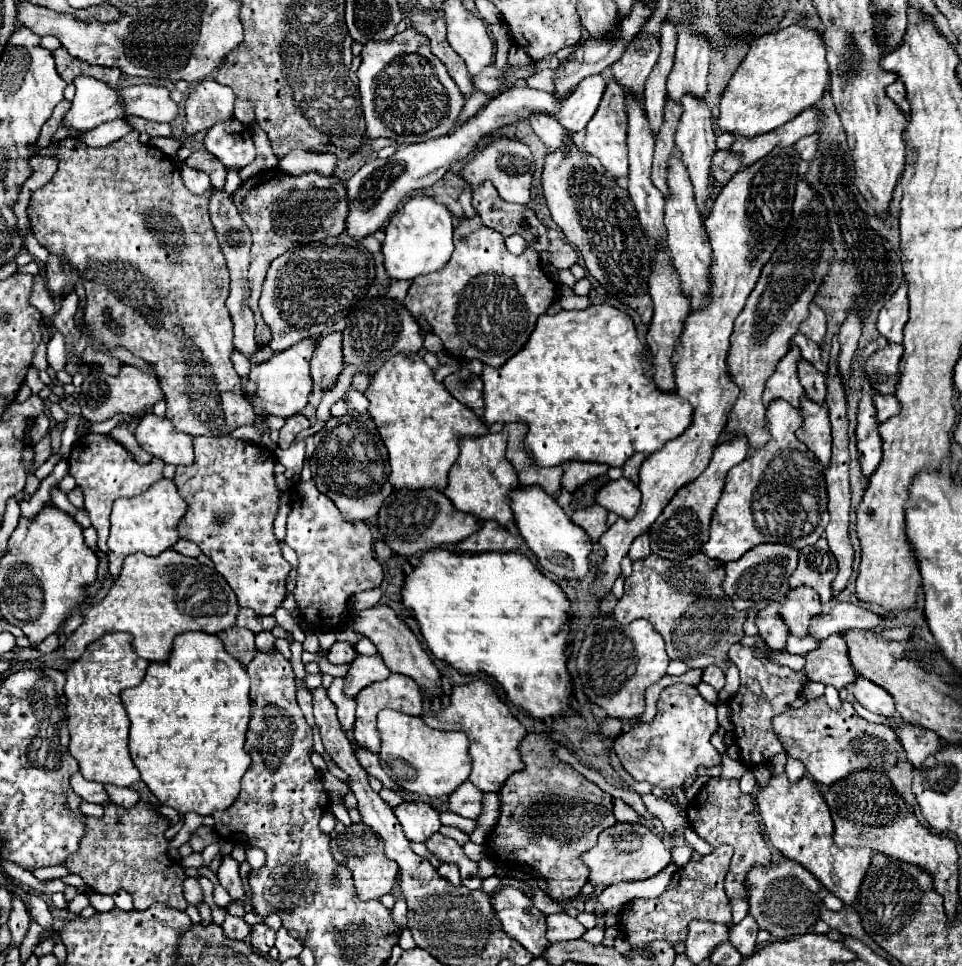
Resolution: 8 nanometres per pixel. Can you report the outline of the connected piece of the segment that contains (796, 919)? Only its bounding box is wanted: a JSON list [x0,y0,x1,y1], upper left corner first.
[746,854,824,940]

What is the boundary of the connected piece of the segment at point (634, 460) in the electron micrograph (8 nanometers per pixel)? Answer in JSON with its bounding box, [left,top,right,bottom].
[622,454,646,484]

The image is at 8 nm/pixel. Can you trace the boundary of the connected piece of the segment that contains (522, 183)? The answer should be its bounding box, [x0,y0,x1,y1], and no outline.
[460,138,532,204]

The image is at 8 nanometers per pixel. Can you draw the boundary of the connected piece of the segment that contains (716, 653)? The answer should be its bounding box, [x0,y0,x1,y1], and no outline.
[614,552,746,668]

